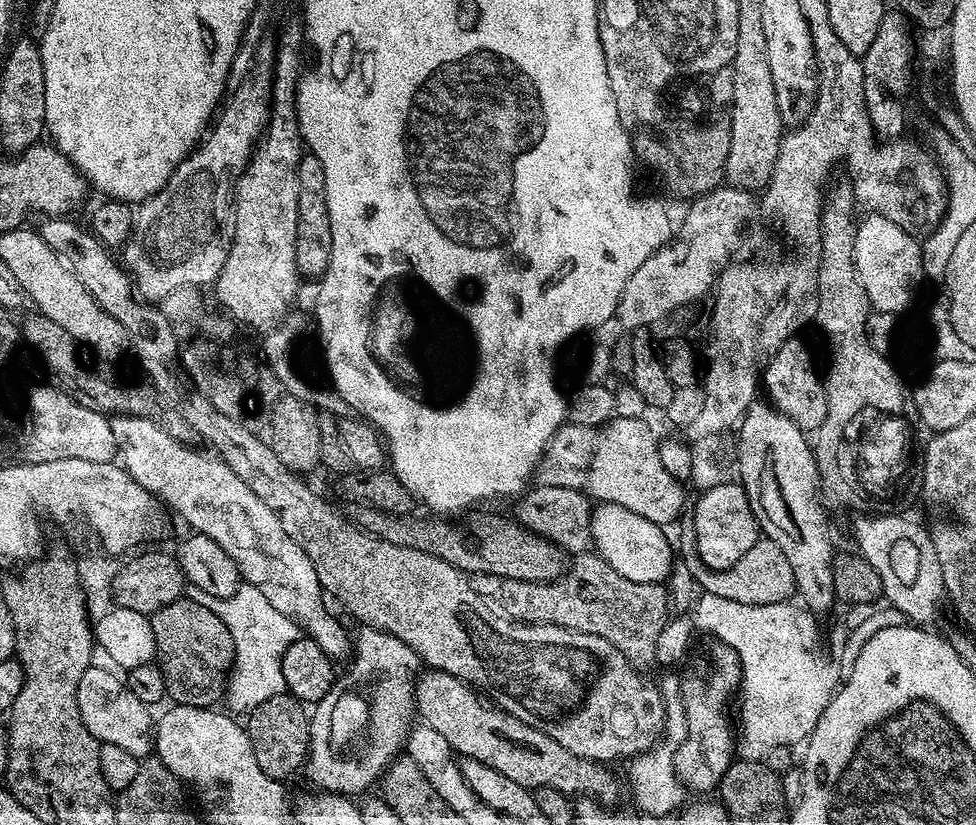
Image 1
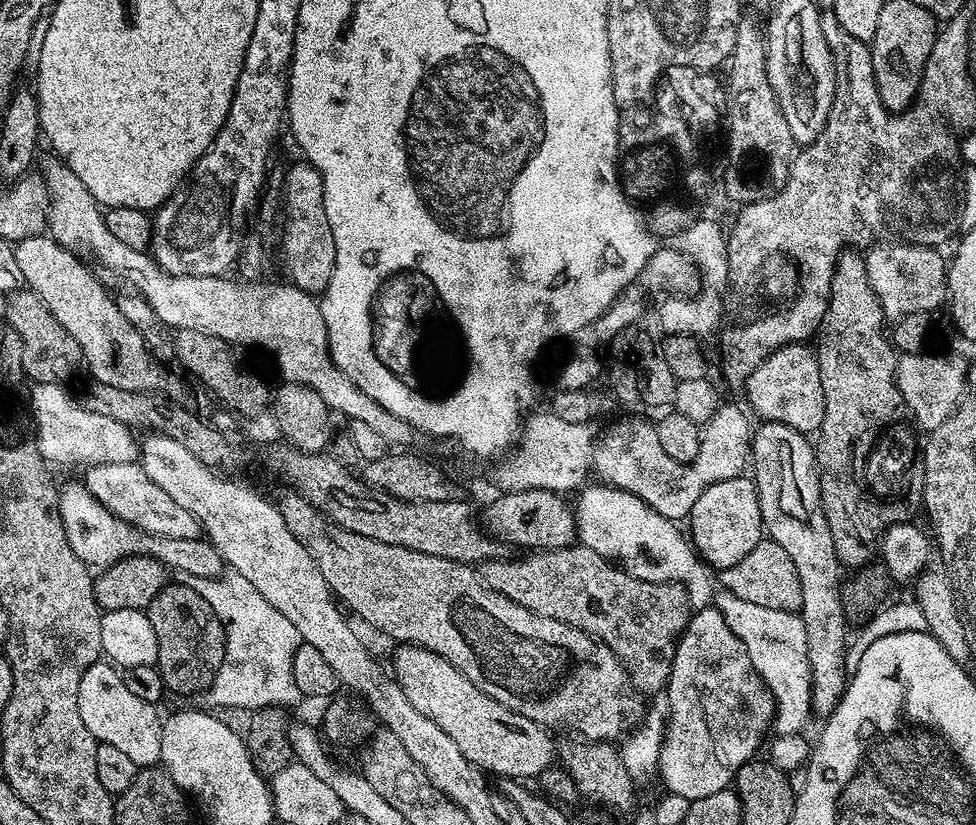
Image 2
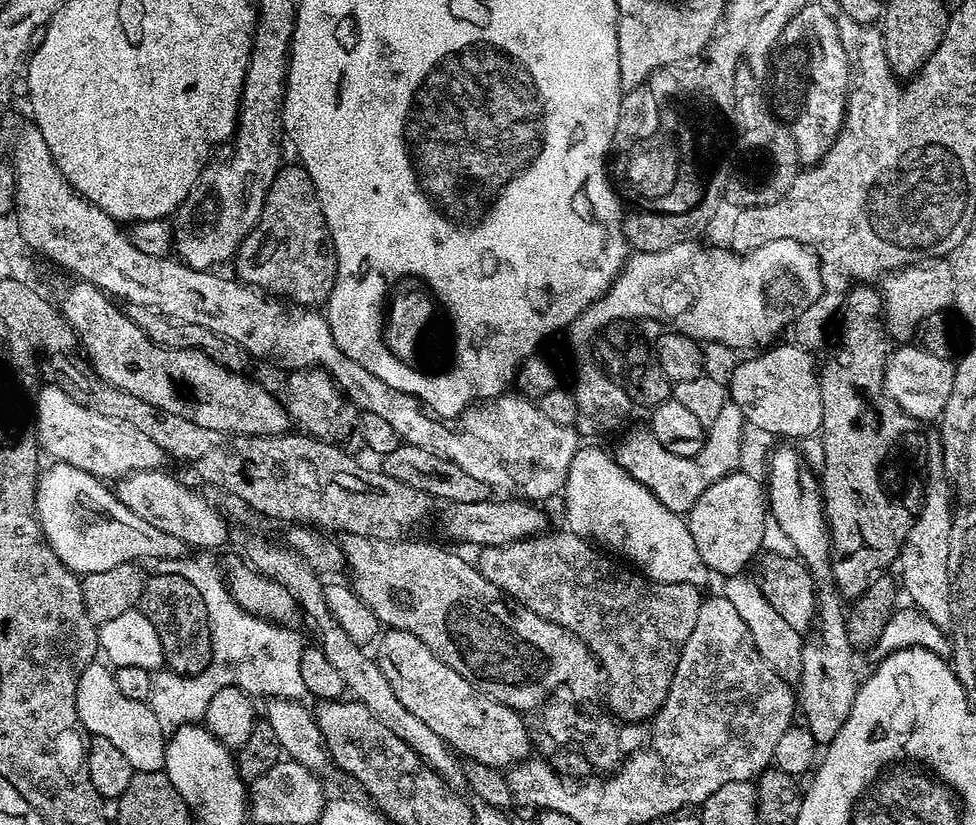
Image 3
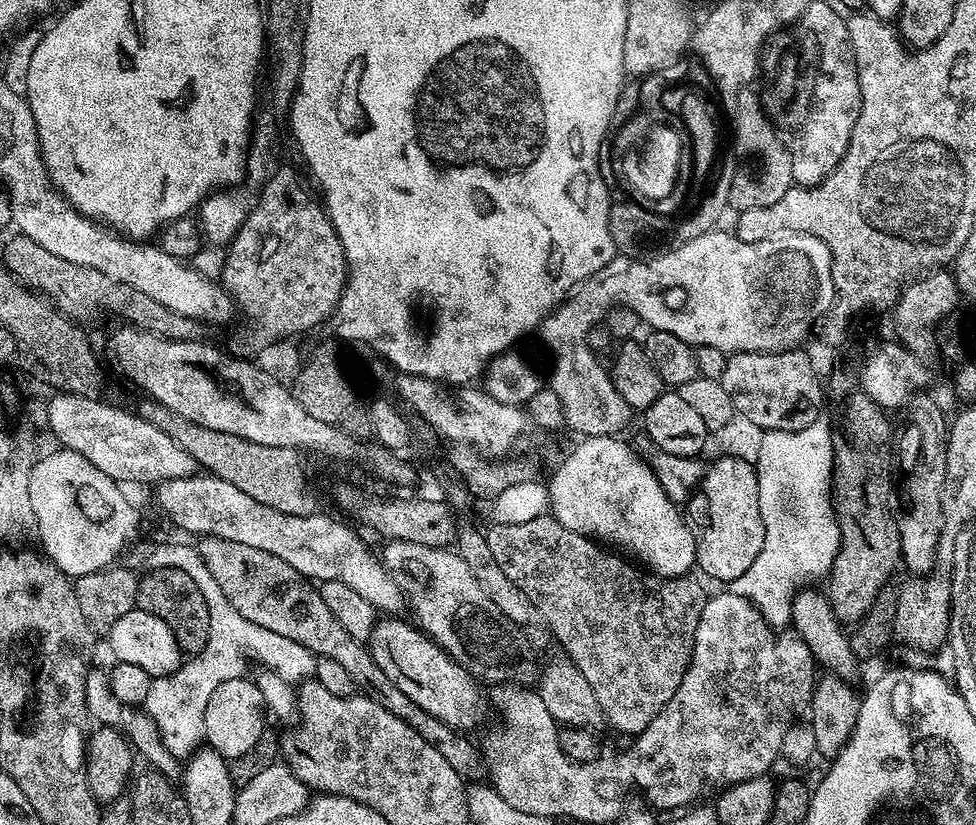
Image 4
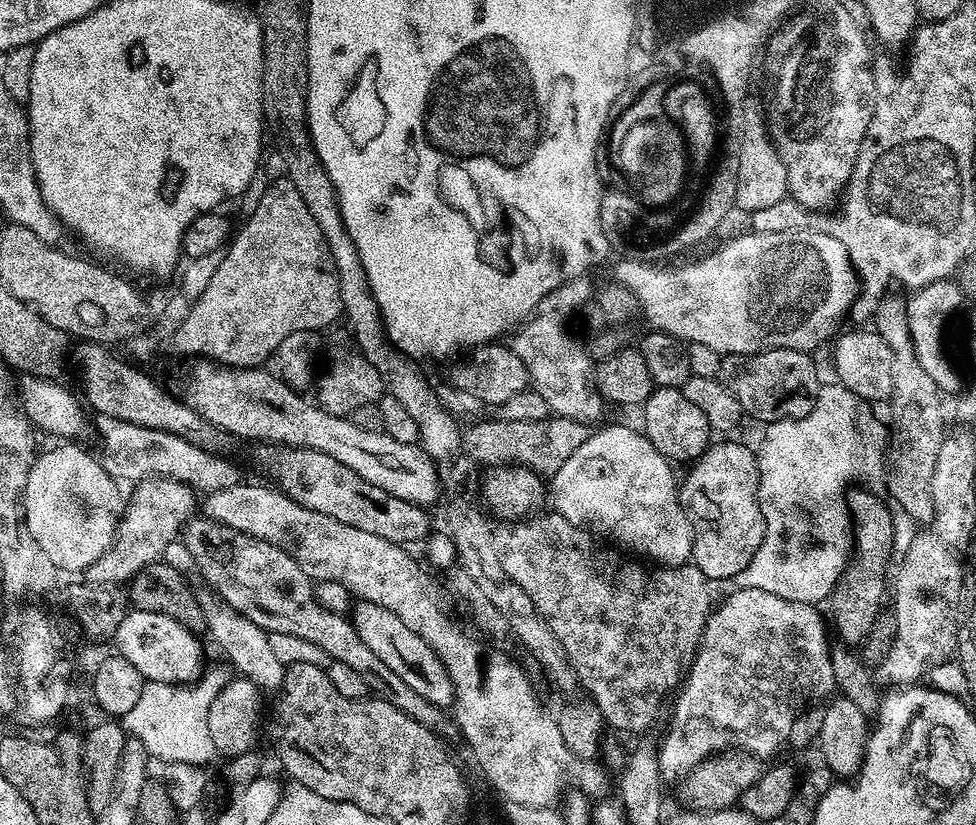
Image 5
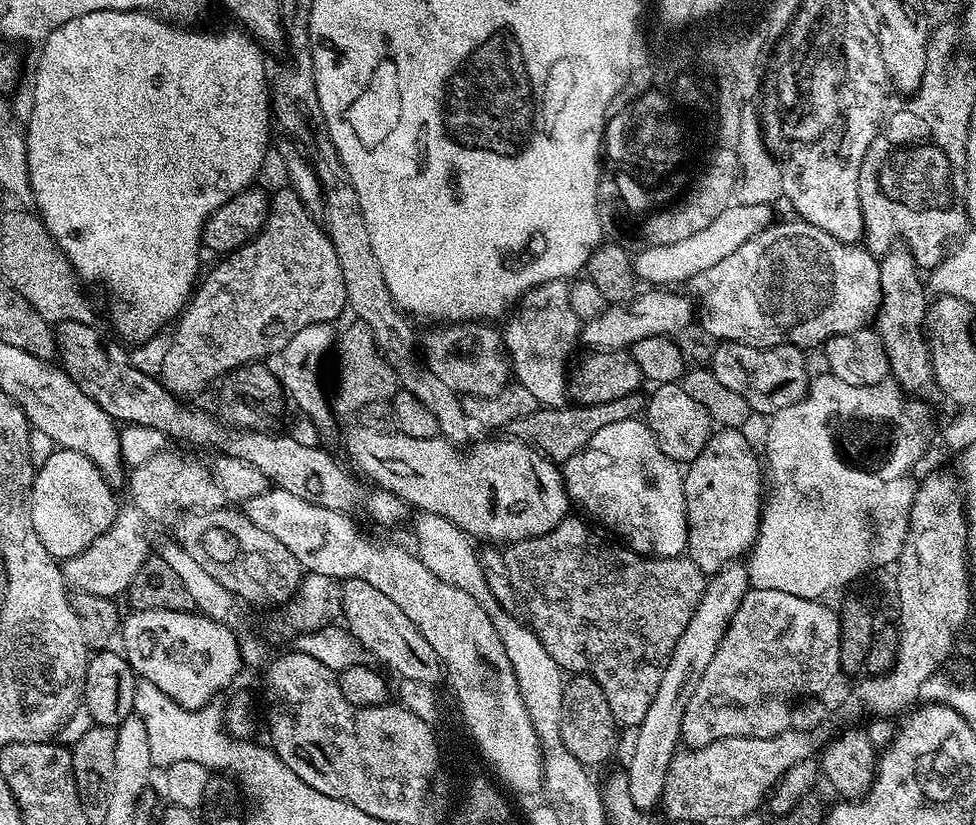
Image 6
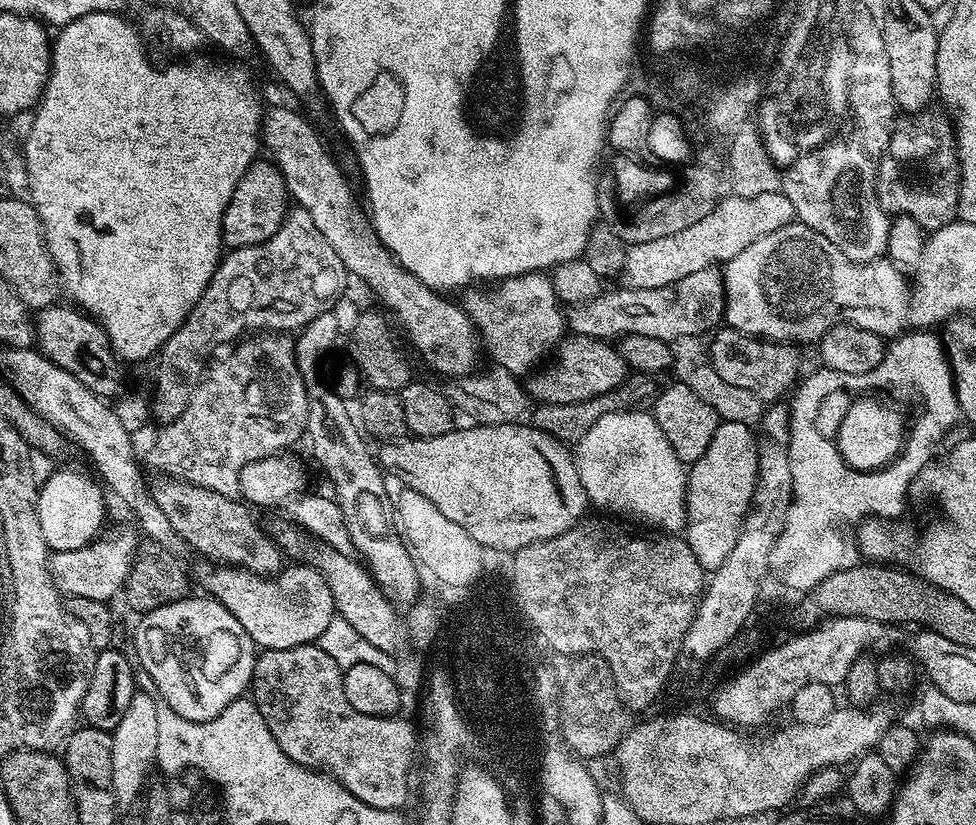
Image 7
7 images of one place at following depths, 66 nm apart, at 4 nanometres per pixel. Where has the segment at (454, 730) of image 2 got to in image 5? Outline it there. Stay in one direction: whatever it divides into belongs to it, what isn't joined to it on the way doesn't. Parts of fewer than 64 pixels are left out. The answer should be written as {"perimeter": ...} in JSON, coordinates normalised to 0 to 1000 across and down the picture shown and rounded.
{"perimeter":[[[365,730],[359,737],[359,753],[367,773],[375,781],[380,789],[394,807],[400,807],[424,841],[432,841],[436,851],[449,855],[450,858],[458,859],[464,852],[463,828],[461,817],[457,817],[457,807],[445,793],[445,788],[408,744],[395,739],[395,735],[387,735],[376,730]]]}

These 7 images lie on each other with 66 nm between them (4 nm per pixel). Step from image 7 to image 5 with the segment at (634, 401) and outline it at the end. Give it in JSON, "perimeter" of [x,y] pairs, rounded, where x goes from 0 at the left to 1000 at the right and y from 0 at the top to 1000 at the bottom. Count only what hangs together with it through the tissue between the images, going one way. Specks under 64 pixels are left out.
{"perimeter":[[[563,503],[560,508],[545,512],[527,512],[505,507],[488,514],[477,524],[477,548],[492,562],[499,565],[536,565],[545,568],[554,579],[564,579],[600,536],[603,515],[579,504]]]}

